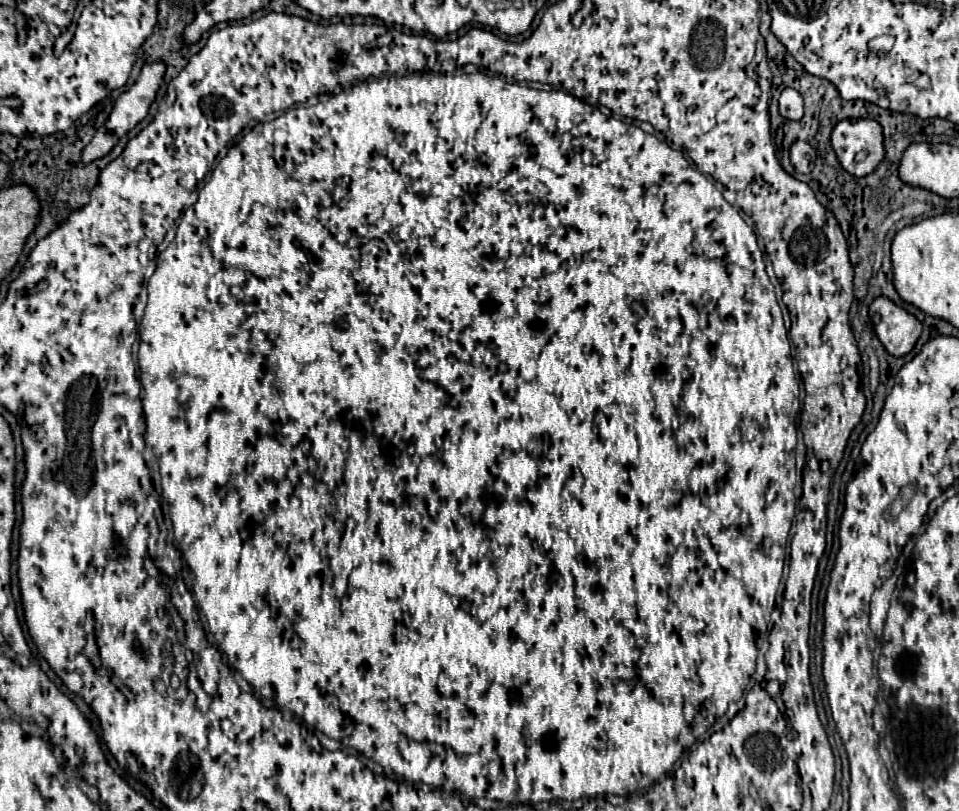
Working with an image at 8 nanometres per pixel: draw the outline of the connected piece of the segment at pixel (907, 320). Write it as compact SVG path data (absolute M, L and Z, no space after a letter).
M889 298L873 300L869 318L877 338L893 356L909 354L921 336L921 322L907 310L895 306Z

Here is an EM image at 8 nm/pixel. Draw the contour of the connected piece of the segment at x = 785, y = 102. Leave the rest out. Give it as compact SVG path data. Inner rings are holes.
M785 88L779 96L779 114L787 120L801 120L803 116L803 98L797 90Z

